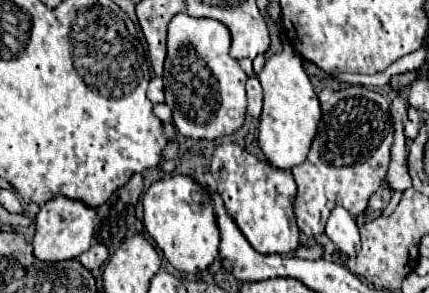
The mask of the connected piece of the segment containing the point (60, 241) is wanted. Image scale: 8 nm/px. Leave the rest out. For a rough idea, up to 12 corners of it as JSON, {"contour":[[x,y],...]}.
{"contour":[[65,195],[35,219],[41,261],[77,259],[93,239],[97,209]]}

